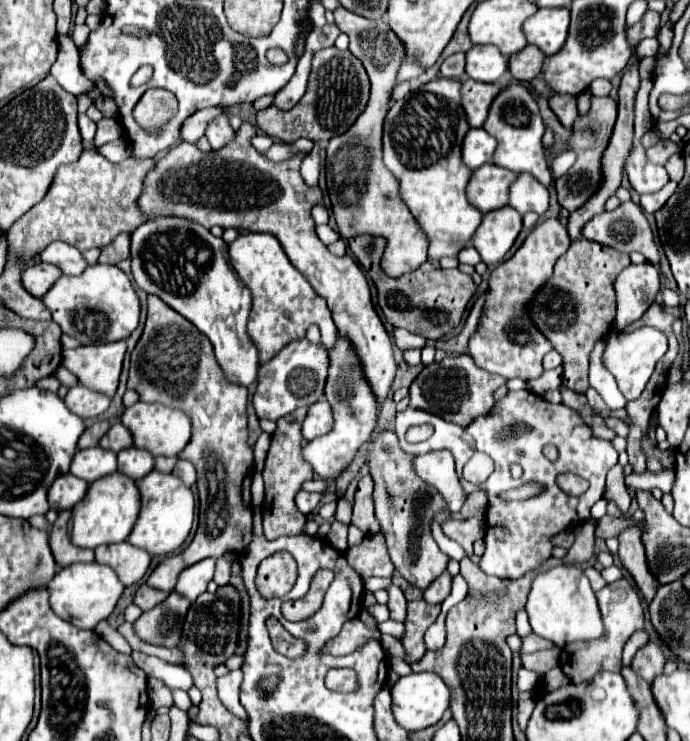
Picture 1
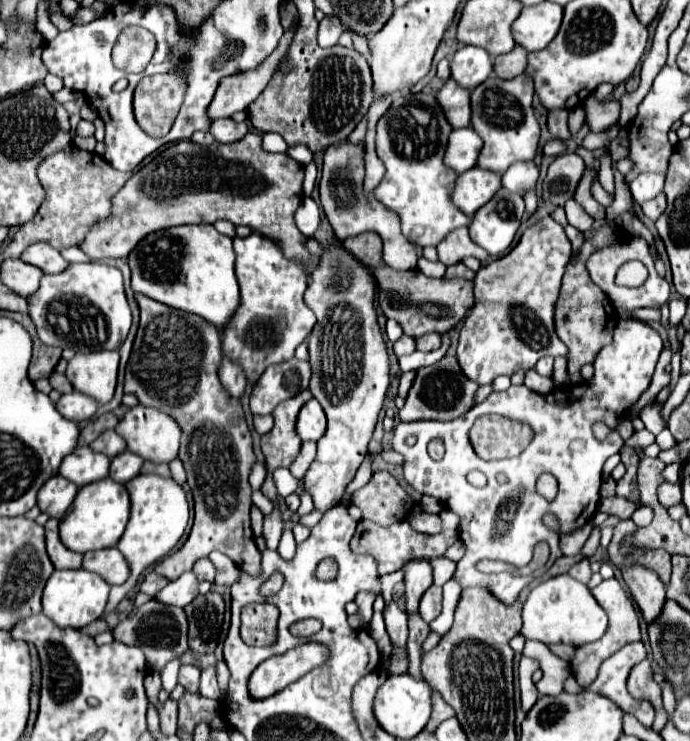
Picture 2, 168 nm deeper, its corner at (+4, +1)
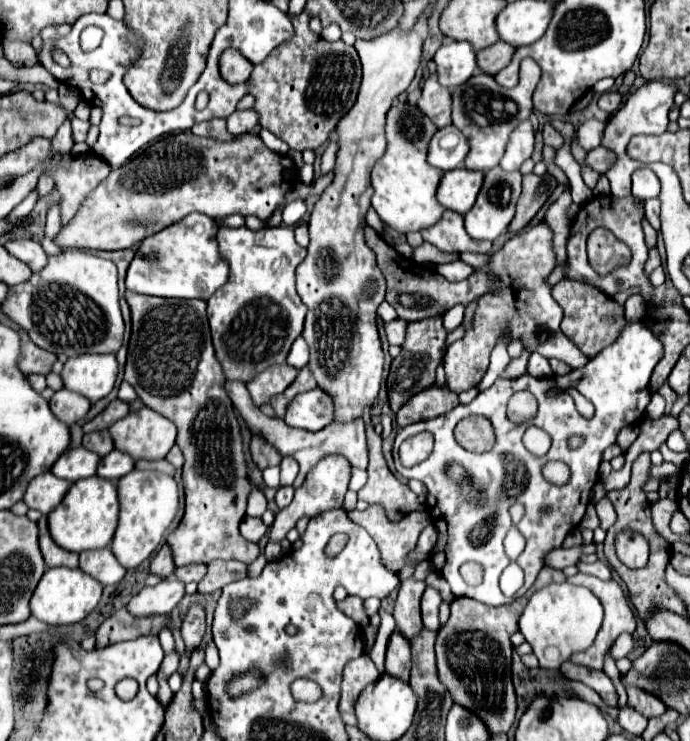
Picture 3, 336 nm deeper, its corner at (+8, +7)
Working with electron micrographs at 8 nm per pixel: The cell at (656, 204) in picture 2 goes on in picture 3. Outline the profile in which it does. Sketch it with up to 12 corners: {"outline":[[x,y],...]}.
{"outline":[[659,199],[645,201],[645,217],[659,233]]}

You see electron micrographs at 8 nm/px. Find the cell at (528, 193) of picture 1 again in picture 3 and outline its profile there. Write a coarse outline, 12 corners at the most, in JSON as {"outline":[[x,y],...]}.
{"outline":[[523,121],[509,137],[501,167],[517,171],[535,147],[533,125]]}

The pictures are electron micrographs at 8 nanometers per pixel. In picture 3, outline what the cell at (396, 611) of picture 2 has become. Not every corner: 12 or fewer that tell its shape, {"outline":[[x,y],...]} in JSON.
{"outline":[[395,631],[387,647],[385,673],[409,681],[411,647]]}

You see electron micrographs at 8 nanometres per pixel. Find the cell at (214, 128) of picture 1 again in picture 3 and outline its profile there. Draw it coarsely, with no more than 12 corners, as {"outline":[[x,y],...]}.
{"outline":[[253,109],[235,111],[227,117],[233,135],[249,133],[259,115]]}

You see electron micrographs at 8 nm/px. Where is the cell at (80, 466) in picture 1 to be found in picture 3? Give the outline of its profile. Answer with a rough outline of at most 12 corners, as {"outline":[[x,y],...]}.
{"outline":[[85,447],[67,449],[51,473],[75,483],[93,477],[99,455]]}

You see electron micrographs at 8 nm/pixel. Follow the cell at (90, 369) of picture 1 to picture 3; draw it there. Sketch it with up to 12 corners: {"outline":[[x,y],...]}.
{"outline":[[79,355],[61,371],[63,387],[91,403],[117,379],[115,355]]}

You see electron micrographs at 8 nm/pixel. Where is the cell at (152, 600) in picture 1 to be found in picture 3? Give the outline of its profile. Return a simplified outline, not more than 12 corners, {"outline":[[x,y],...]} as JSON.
{"outline":[[165,543],[151,561],[151,573],[171,577],[175,563]]}

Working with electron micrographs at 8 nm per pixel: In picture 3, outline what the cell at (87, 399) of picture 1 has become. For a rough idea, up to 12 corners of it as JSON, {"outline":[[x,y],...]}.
{"outline":[[67,389],[49,401],[53,415],[73,425],[89,411],[89,399]]}

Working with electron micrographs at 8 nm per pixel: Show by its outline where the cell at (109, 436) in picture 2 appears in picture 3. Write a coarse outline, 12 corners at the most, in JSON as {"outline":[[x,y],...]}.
{"outline":[[109,431],[83,437],[83,447],[103,457],[113,449]]}

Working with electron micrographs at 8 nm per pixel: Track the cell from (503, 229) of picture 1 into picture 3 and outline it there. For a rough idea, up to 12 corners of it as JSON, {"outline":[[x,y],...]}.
{"outline":[[489,169],[465,229],[473,239],[507,233],[521,173]]}

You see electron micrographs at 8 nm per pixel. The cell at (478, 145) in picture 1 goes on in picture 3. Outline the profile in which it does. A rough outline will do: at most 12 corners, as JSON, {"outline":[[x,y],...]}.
{"outline":[[455,125],[433,135],[427,163],[463,167],[469,143]]}

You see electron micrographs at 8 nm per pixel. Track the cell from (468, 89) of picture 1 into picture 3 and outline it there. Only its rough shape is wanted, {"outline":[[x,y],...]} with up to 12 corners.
{"outline":[[435,73],[425,81],[417,107],[437,125],[451,125],[451,91]]}

